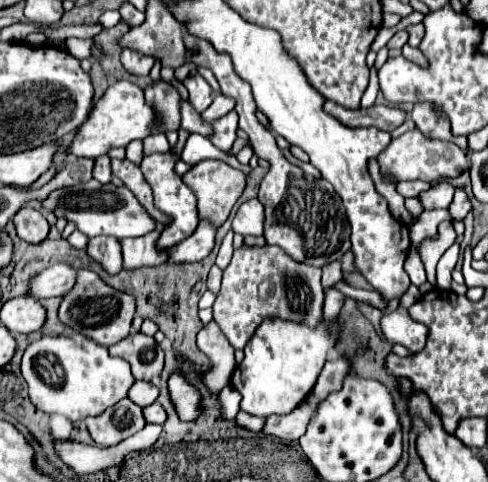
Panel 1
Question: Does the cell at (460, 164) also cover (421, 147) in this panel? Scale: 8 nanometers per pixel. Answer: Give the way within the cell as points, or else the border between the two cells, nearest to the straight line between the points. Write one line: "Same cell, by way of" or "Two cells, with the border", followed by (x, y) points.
Same cell, by way of (445, 148)

